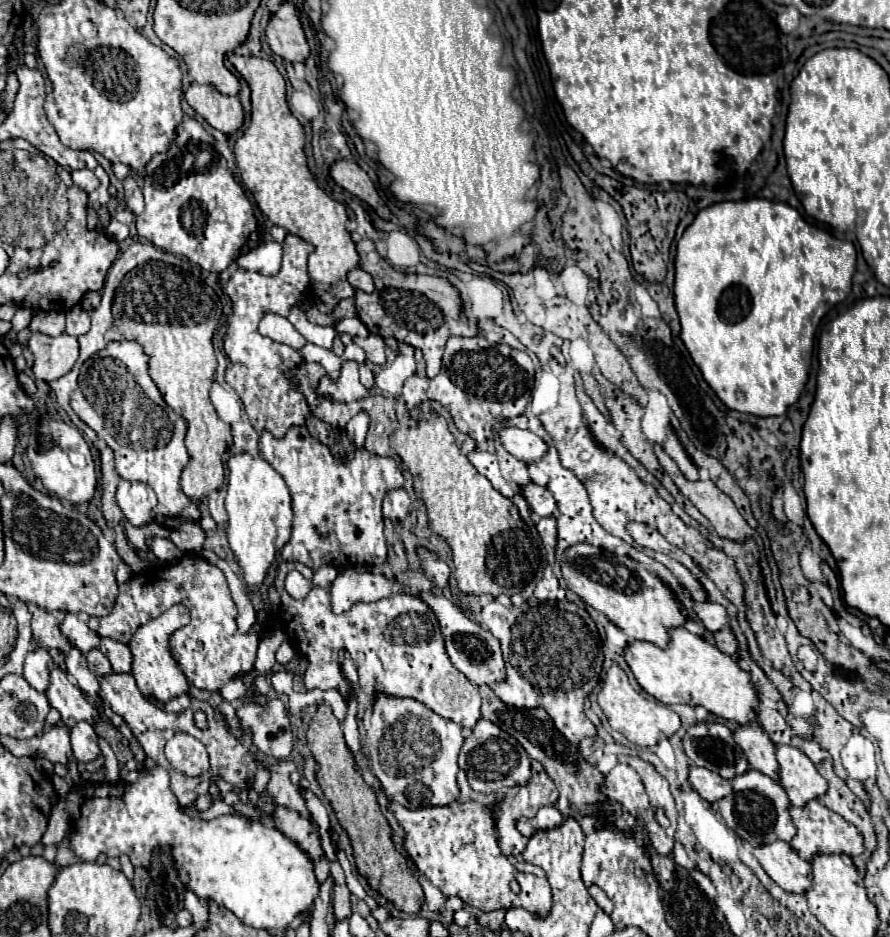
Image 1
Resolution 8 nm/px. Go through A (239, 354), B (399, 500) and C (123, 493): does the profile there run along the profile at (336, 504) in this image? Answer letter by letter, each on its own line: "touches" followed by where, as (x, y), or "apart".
A: touches (284, 434)
B: touches (383, 499)
C: apart

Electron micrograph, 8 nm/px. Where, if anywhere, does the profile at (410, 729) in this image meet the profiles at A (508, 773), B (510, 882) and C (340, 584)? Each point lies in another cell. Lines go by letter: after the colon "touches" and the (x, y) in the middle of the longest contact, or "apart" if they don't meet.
A: touches (459, 753)
B: touches (421, 807)
C: apart

